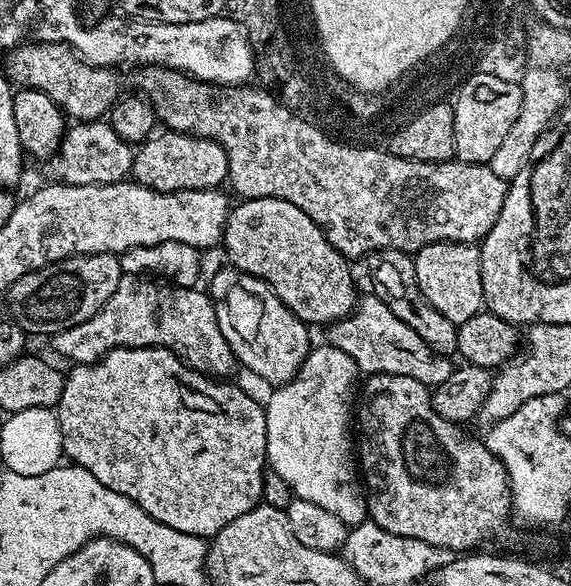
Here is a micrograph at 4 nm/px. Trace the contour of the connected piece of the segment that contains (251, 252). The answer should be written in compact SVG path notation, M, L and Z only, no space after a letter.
M280 198L243 199L238 203L230 209L220 241L233 267L260 278L308 326L329 326L355 311L351 261L339 254L304 210Z

